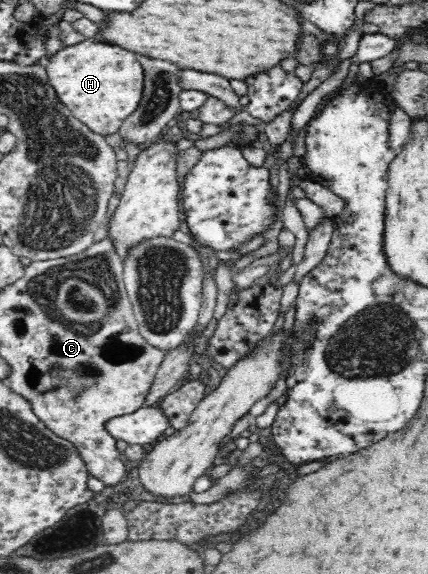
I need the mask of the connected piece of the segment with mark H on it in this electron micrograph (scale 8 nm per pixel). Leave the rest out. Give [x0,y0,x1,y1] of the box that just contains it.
[47,38,145,136]

